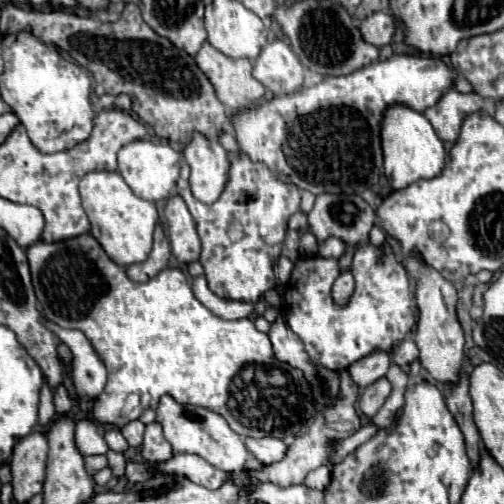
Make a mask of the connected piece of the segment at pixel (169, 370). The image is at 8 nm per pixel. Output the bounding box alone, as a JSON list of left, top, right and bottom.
[28,234,314,436]

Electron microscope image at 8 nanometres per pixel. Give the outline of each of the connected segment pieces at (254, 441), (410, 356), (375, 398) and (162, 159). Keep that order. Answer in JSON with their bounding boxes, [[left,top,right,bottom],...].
[[244,436,286,466],[392,338,418,366],[360,378,392,418],[118,140,180,200]]

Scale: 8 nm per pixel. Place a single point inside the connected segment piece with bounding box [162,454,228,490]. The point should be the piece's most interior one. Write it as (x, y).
(197, 469)

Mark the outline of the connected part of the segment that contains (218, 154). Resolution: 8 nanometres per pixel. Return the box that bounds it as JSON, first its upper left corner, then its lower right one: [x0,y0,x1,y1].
[182,132,230,204]

